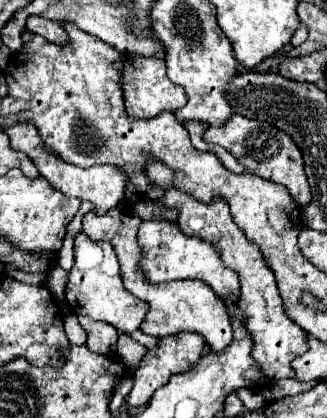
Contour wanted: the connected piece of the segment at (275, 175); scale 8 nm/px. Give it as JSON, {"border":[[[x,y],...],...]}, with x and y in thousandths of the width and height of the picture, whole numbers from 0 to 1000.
{"border":[[[713,275],[682,304],[639,304],[627,318],[627,333],[633,333],[633,342],[657,342],[657,347],[676,347],[694,361],[706,361],[706,371],[719,371],[780,419],[823,428],[835,438],[872,443],[908,490],[939,490],[951,481],[945,438],[927,414],[920,361],[902,352],[896,333],[872,313],[853,313],[847,304],[835,304],[817,289]]]}

